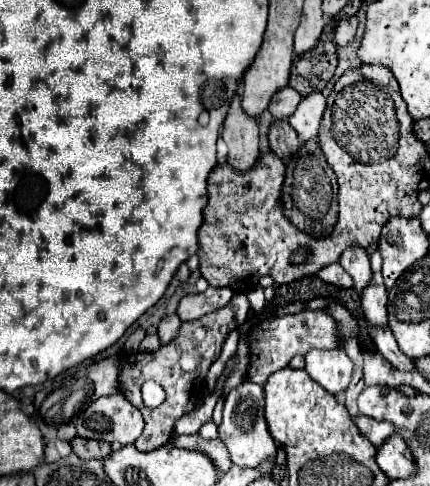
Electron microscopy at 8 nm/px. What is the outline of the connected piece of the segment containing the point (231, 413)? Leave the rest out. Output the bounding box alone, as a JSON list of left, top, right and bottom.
[219,381,277,467]

